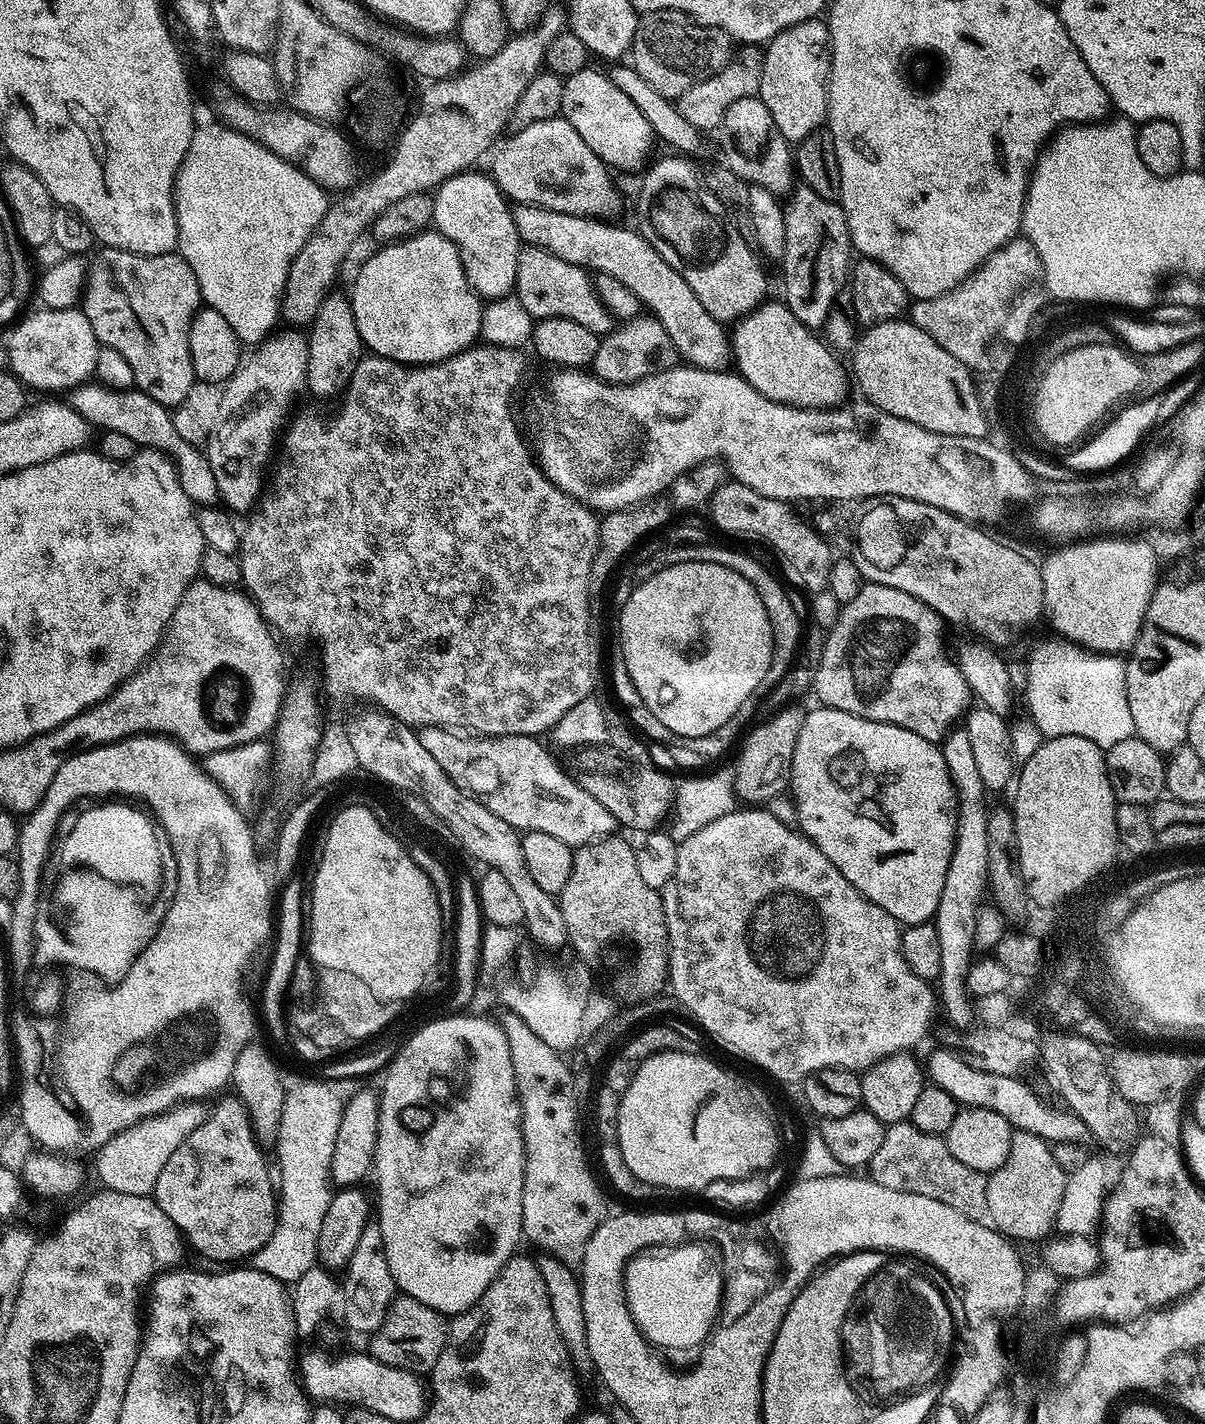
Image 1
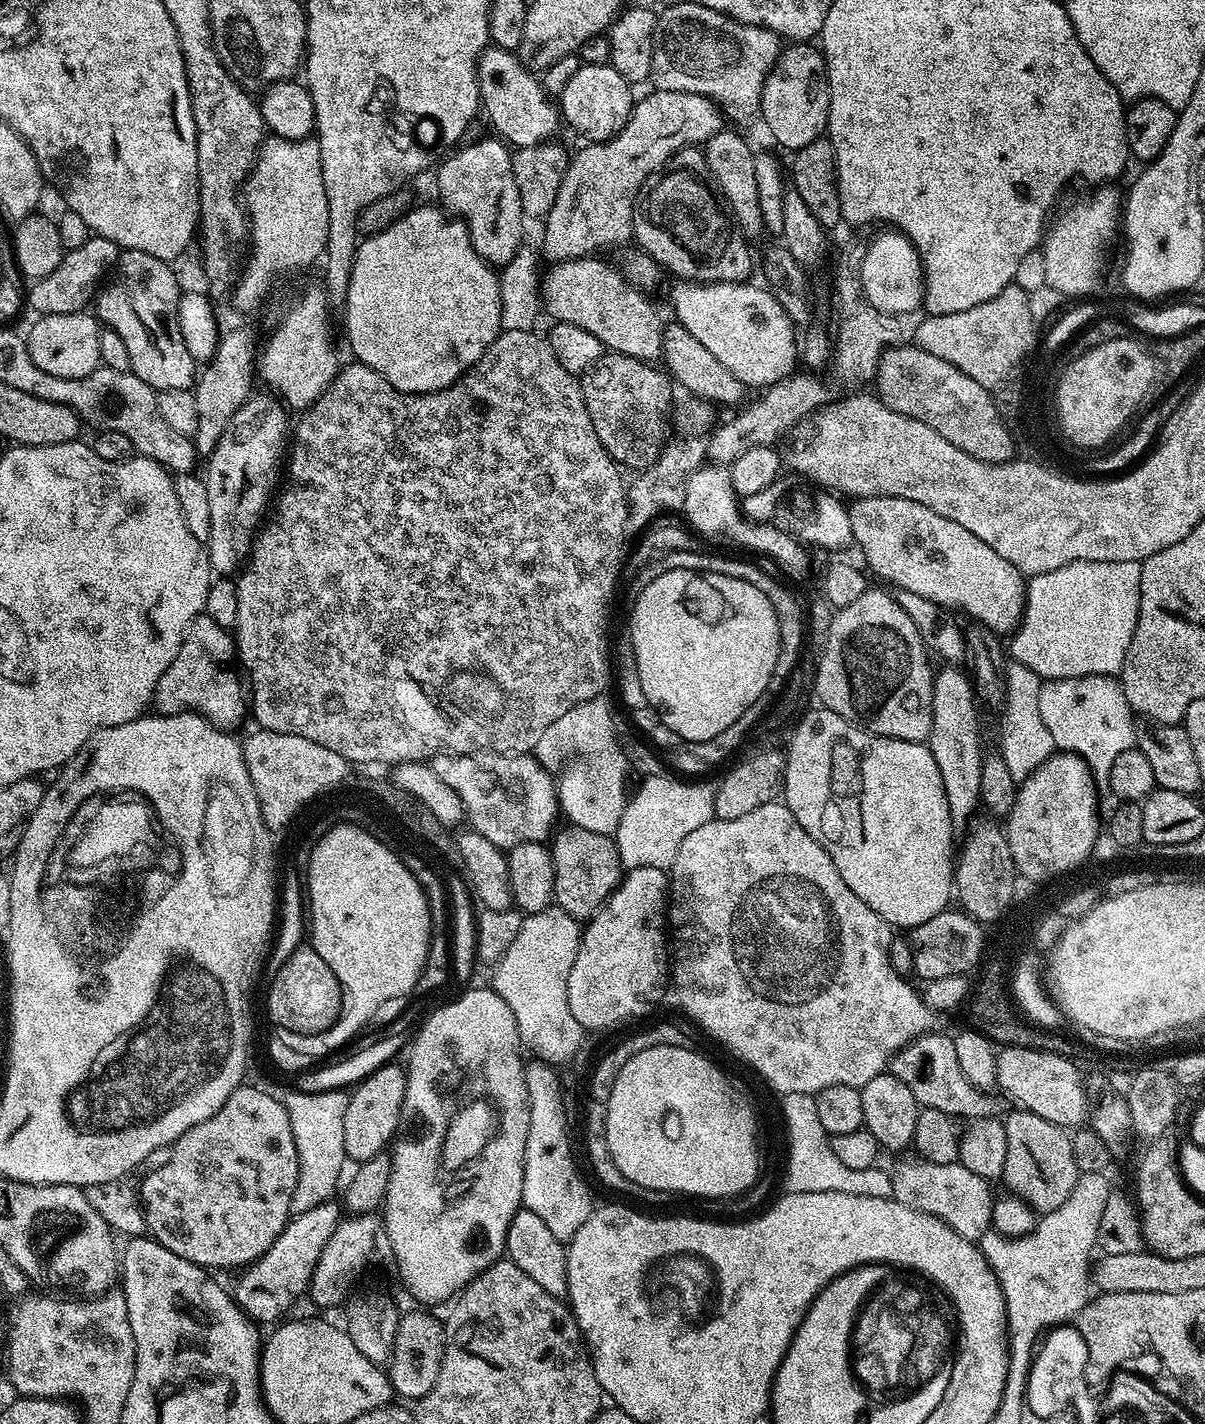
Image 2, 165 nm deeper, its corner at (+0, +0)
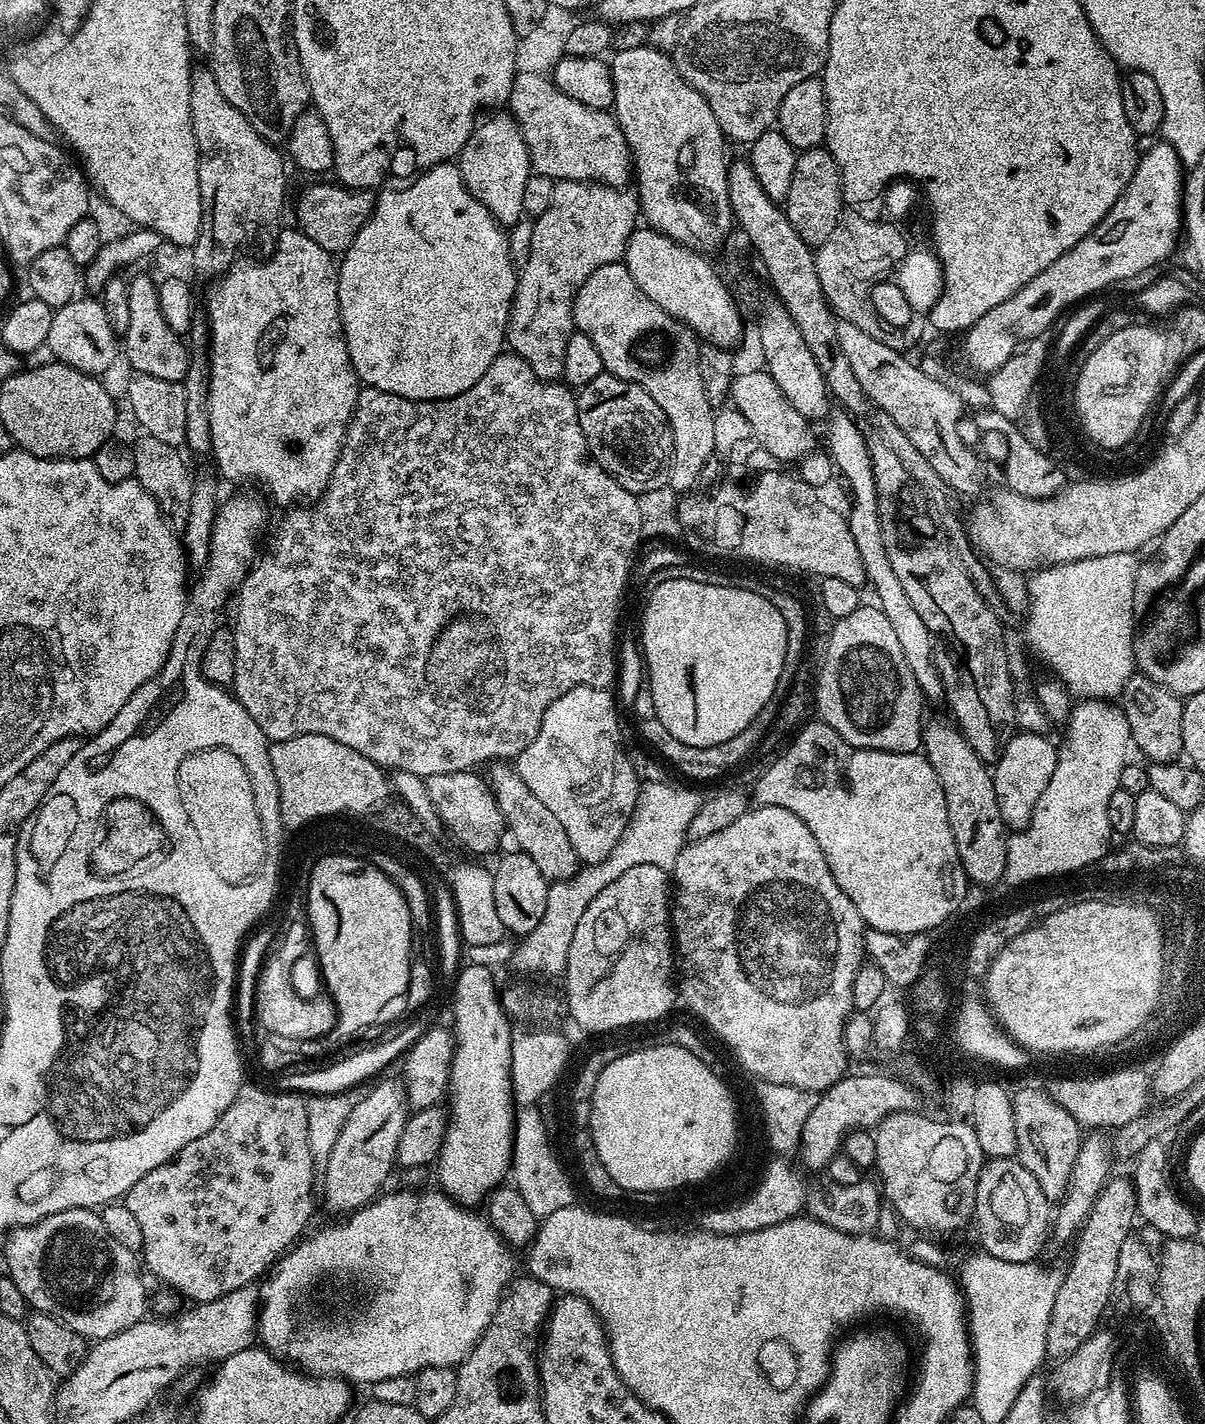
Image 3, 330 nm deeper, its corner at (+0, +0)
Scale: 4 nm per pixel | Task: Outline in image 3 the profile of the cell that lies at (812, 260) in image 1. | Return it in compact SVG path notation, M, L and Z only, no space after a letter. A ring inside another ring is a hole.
M843 410L833 411L827 417L827 424L826 451L832 458L835 471L840 476L844 475L844 480L848 483L849 490L852 491L852 505L849 506L848 512L846 511L846 519L850 526L850 534L854 534L854 546L858 546L867 581L870 583L870 588L872 584L873 590L876 591L875 603L889 619L890 626L902 646L902 654L906 657L906 666L910 666L910 674L914 674L914 682L918 682L925 701L943 701L945 699L944 683L935 658L938 651L937 641L932 631L926 626L926 622L922 622L918 610L914 610L910 598L906 598L906 590L902 590L902 582L898 582L890 566L890 558L886 554L884 531L880 528L880 496L874 482L874 466L870 458L865 429L860 429L854 417Z

